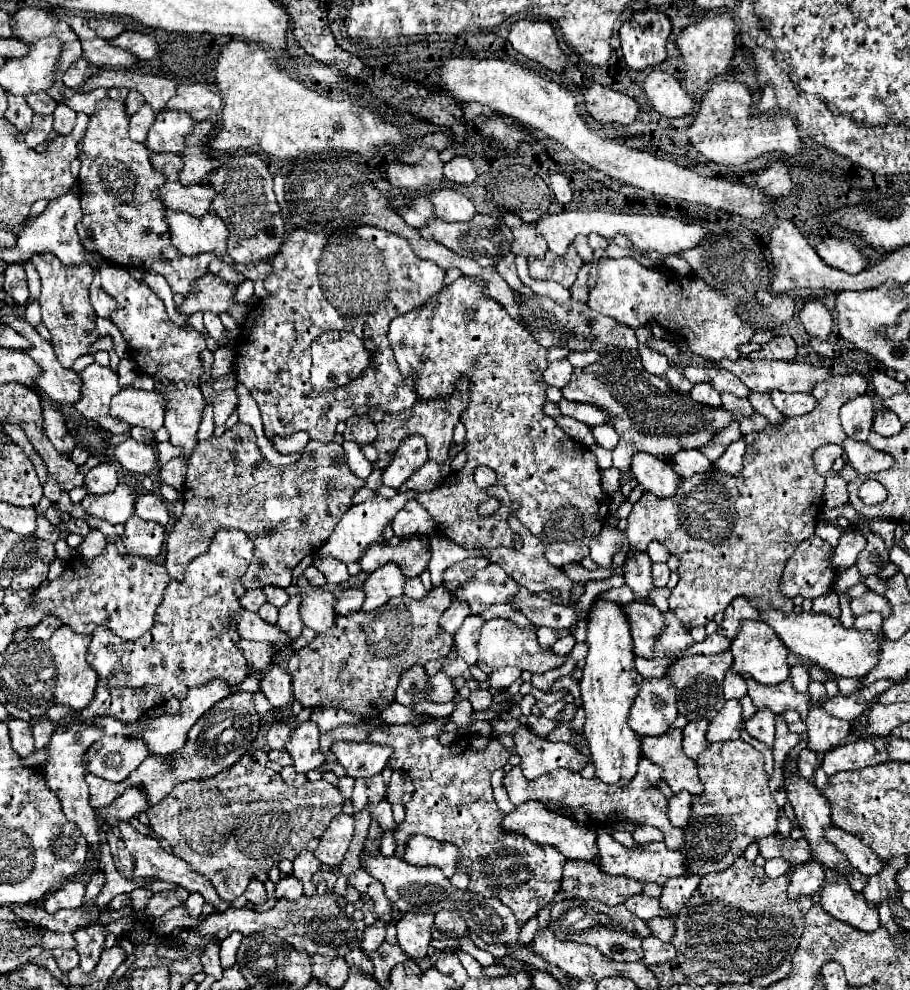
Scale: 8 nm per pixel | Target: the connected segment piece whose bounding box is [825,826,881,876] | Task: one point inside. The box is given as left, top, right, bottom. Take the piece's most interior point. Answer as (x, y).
(859, 855)

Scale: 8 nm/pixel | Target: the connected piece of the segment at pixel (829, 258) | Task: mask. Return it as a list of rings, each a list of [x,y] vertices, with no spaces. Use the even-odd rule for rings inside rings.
[[[825,238],[817,246],[817,254],[833,268],[845,270],[845,272],[861,272],[869,266],[869,258],[859,250],[853,242],[847,238]]]

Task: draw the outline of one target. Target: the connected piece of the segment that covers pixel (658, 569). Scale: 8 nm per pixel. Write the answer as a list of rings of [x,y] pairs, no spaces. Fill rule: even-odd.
[[[661,562],[653,564],[653,584],[655,584],[657,588],[663,588],[663,586],[667,586],[669,574],[671,574],[671,570],[667,568],[667,564],[661,564]]]

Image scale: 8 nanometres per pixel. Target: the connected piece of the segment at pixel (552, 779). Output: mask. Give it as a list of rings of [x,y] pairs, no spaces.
[[[641,756],[639,766],[637,766],[637,774],[625,788],[605,784],[599,778],[589,778],[587,780],[579,772],[573,772],[573,770],[567,770],[567,768],[559,768],[559,770],[543,774],[535,780],[527,780],[521,774],[519,766],[513,766],[507,772],[507,776],[503,780],[503,786],[505,786],[505,790],[509,794],[509,800],[513,804],[523,804],[527,800],[541,800],[543,804],[545,802],[559,804],[561,814],[589,826],[591,830],[599,830],[599,828],[603,828],[611,822],[631,822],[635,826],[641,826],[641,824],[655,826],[665,834],[667,846],[671,850],[677,850],[681,846],[683,838],[685,838],[685,832],[683,832],[683,828],[675,828],[671,824],[669,816],[667,816],[667,798],[659,790],[661,778],[663,778],[661,766],[657,766],[651,760],[647,760],[645,756]]]

